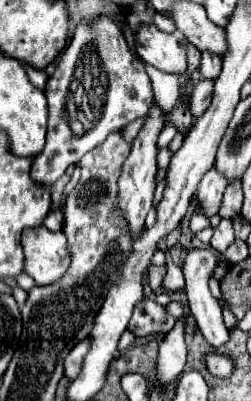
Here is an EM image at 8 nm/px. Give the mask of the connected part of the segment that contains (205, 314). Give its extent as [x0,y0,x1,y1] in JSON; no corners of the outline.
[183,249,229,347]

